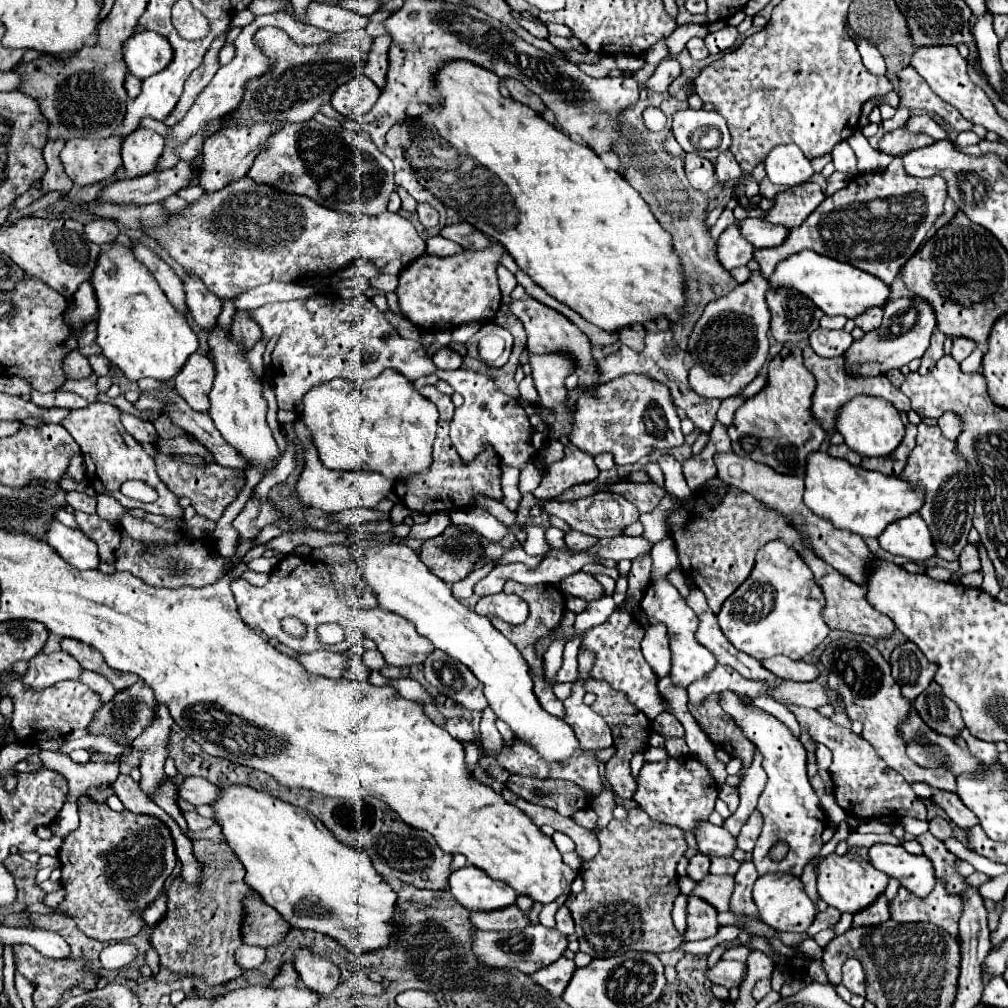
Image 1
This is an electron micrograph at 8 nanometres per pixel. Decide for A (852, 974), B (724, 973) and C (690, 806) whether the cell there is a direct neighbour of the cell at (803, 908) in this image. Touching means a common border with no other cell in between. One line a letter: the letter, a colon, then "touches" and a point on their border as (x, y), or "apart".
A: apart
B: apart
C: apart

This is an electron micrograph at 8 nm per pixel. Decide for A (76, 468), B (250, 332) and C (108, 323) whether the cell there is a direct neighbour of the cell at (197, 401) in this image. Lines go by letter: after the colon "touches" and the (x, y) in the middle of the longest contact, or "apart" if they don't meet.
A: apart
B: apart
C: touches (183, 365)

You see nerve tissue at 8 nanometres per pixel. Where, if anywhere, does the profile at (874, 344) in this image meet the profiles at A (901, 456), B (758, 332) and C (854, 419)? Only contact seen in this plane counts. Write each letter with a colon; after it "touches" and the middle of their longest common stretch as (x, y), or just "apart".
A: apart
B: apart
C: apart

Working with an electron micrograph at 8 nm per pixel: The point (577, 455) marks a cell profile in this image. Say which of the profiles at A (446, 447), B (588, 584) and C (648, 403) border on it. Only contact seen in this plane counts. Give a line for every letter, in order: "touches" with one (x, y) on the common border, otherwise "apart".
A: apart
B: apart
C: touches (582, 449)

